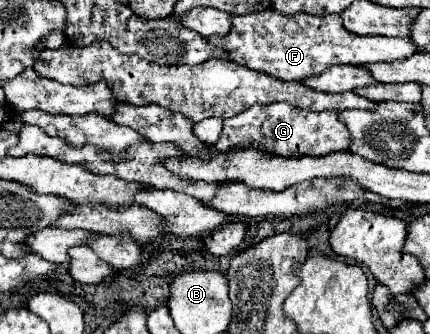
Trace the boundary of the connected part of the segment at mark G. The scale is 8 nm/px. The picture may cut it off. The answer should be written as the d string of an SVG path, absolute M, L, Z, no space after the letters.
M255 104L253 108L223 120L221 138L215 144L217 150L249 146L261 146L279 156L325 156L329 152L349 148L349 130L333 110L309 112L303 108L293 108L293 104Z

